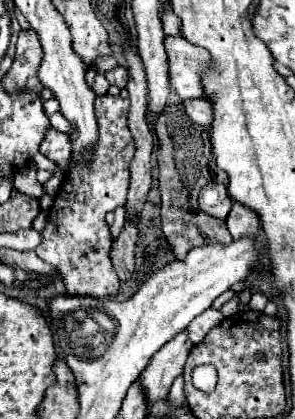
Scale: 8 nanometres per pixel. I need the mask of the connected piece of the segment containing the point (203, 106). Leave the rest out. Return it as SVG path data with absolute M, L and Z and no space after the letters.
M187 100L185 112L189 112L189 118L199 126L209 126L213 122L213 104L209 100Z

